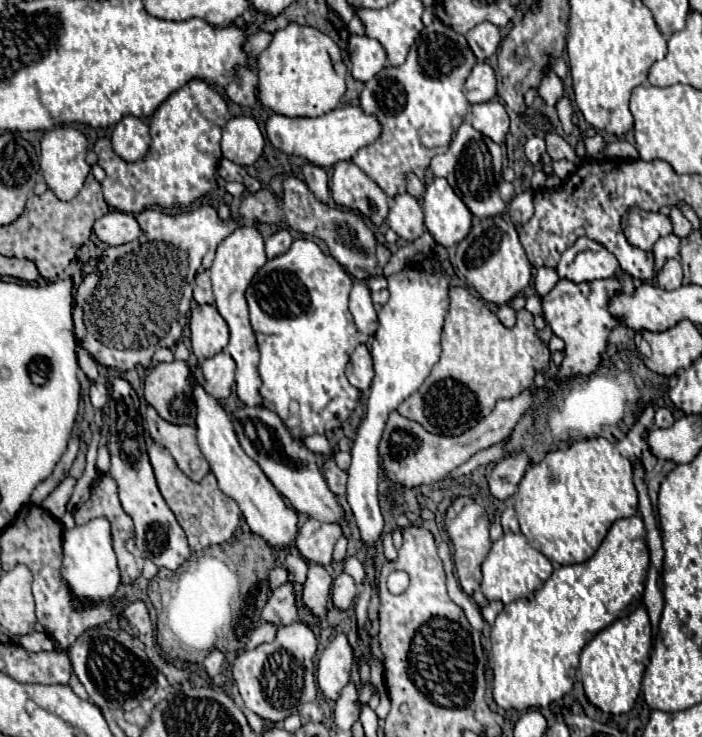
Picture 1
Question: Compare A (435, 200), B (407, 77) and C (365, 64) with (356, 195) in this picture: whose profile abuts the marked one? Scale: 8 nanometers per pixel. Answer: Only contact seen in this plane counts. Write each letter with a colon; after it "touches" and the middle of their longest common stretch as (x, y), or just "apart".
A: apart
B: touches (371, 179)
C: apart

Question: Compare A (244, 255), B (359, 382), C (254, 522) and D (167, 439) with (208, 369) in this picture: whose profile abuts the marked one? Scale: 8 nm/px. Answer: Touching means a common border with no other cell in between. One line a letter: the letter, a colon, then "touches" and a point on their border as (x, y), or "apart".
A: touches (235, 366)
B: apart
C: touches (204, 387)
D: apart

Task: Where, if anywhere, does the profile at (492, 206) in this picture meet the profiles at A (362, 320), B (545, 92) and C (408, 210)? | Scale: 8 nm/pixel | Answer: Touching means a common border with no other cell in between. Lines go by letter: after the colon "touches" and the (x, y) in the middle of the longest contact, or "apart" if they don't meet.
A: apart
B: apart
C: apart

